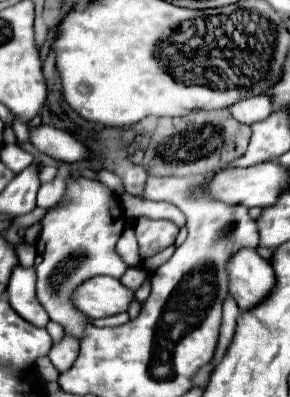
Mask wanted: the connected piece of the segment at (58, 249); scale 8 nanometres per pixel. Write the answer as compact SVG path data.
M83 176L67 178L67 190L61 202L63 204L59 208L47 212L41 220L41 236L35 242L37 254L41 254L43 258L43 262L35 268L37 300L43 304L51 320L59 322L63 330L73 332L73 336L81 338L87 316L73 308L69 296L87 278L99 274L121 278L125 274L127 266L115 250L115 244L125 228L125 216L117 194L113 194L101 182Z

